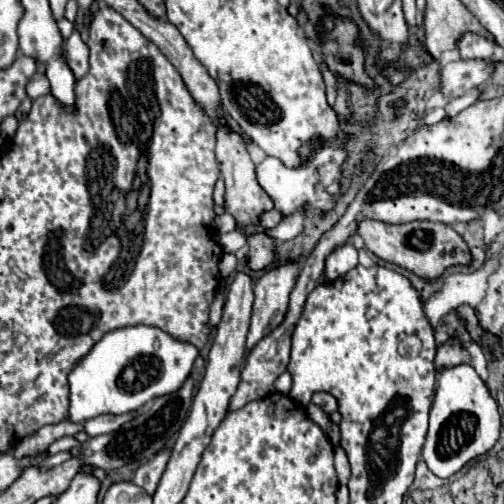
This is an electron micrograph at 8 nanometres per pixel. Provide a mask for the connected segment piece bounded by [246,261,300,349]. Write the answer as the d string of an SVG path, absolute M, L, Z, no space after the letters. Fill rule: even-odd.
M288 261L264 273L254 285L254 307L246 347L252 349L262 337L272 333L286 317L290 291L300 273L298 261Z

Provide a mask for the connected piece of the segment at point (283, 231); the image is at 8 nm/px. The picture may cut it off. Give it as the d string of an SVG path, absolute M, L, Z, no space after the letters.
M298 211L290 217L284 217L274 229L266 229L264 233L274 241L290 241L302 231L302 223L304 223L304 213Z

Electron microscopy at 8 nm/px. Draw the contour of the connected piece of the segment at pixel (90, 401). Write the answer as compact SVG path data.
M132 325L108 331L68 373L68 421L82 423L104 413L136 411L154 397L174 393L190 375L196 357L194 345L178 341L158 327Z

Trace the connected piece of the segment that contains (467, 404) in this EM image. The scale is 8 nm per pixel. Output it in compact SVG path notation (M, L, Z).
M466 363L444 369L444 373L440 373L436 381L436 395L430 409L430 429L422 449L422 459L428 469L436 477L448 479L450 475L460 471L470 459L490 451L492 445L498 441L498 435L498 405L478 373Z

